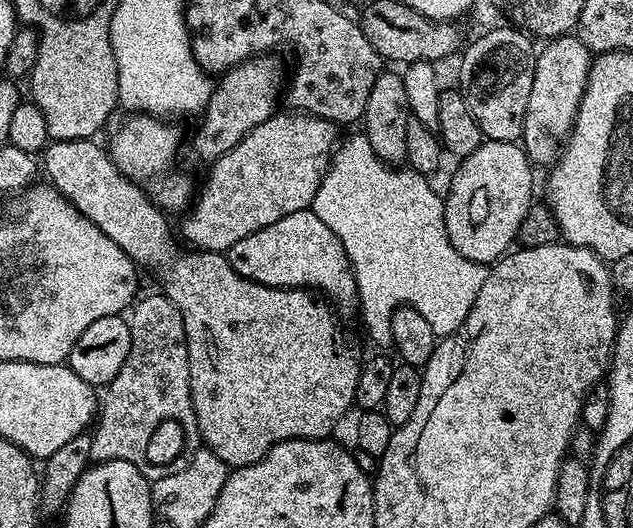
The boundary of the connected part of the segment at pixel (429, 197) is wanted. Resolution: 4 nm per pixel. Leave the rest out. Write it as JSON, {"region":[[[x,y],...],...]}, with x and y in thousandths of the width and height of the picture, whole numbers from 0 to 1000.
{"region":[[[564,252],[556,256],[550,265],[539,269],[529,280],[524,295],[524,307],[518,324],[512,331],[509,350],[502,358],[502,366],[496,373],[490,398],[509,419],[515,419],[515,426],[521,426],[521,434],[528,434],[528,441],[534,449],[534,456],[540,456],[540,464],[547,472],[547,487],[553,487],[556,508],[559,509],[559,525],[562,527],[562,557],[566,561],[567,580],[575,580],[575,619],[588,633],[588,642],[594,650],[619,650],[619,595],[626,591],[627,581],[652,581],[660,593],[667,593],[667,600],[673,600],[673,608],[679,608],[679,623],[686,623],[690,638],[706,638],[716,634],[719,627],[727,625],[728,616],[739,604],[742,585],[749,578],[749,570],[755,563],[755,555],[761,555],[761,540],[768,540],[768,525],[773,508],[761,498],[750,498],[736,487],[730,487],[730,479],[724,479],[724,472],[717,472],[717,464],[711,456],[711,449],[705,441],[705,419],[701,417],[701,377],[676,348],[678,341],[665,331],[662,324],[649,320],[627,320],[624,314],[615,313],[603,301],[596,301],[591,282],[585,275],[580,256]]]}

